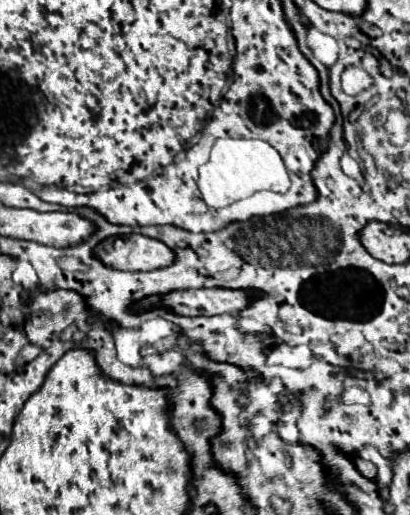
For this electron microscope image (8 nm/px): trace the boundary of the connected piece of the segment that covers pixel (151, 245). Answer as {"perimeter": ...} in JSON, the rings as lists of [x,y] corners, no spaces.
{"perimeter":[[[141,234],[109,238],[95,248],[95,254],[107,266],[131,272],[159,270],[175,262],[175,252],[167,244]]]}

